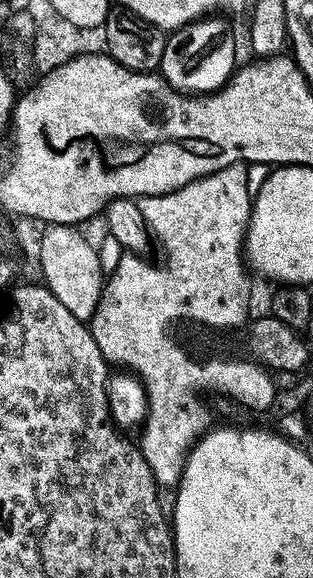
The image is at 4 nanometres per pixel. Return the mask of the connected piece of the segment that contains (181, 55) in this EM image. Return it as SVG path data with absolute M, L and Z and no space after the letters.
M205 18L196 20L193 24L187 24L184 28L177 28L168 36L164 57L158 69L159 75L164 77L171 88L177 92L185 94L207 94L216 92L224 87L232 77L234 69L237 67L236 44L227 36L228 28L220 18Z

